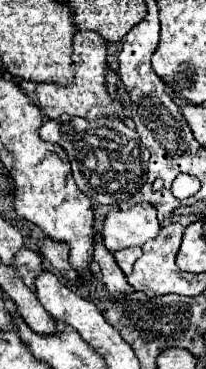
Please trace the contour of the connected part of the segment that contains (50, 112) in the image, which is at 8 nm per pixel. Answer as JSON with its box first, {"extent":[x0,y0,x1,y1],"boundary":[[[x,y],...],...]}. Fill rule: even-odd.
{"extent":[36,31,126,119],"boundary":[[[78,31],[74,35],[74,53],[72,61],[76,65],[76,77],[74,85],[68,87],[58,87],[50,83],[40,83],[36,87],[36,95],[40,101],[40,109],[50,117],[56,119],[60,115],[72,115],[72,117],[82,117],[82,119],[98,119],[98,117],[116,117],[124,119],[126,109],[124,103],[120,101],[120,95],[110,95],[106,87],[106,71],[108,71],[108,61],[106,61],[106,39],[98,33],[92,31]]]}

